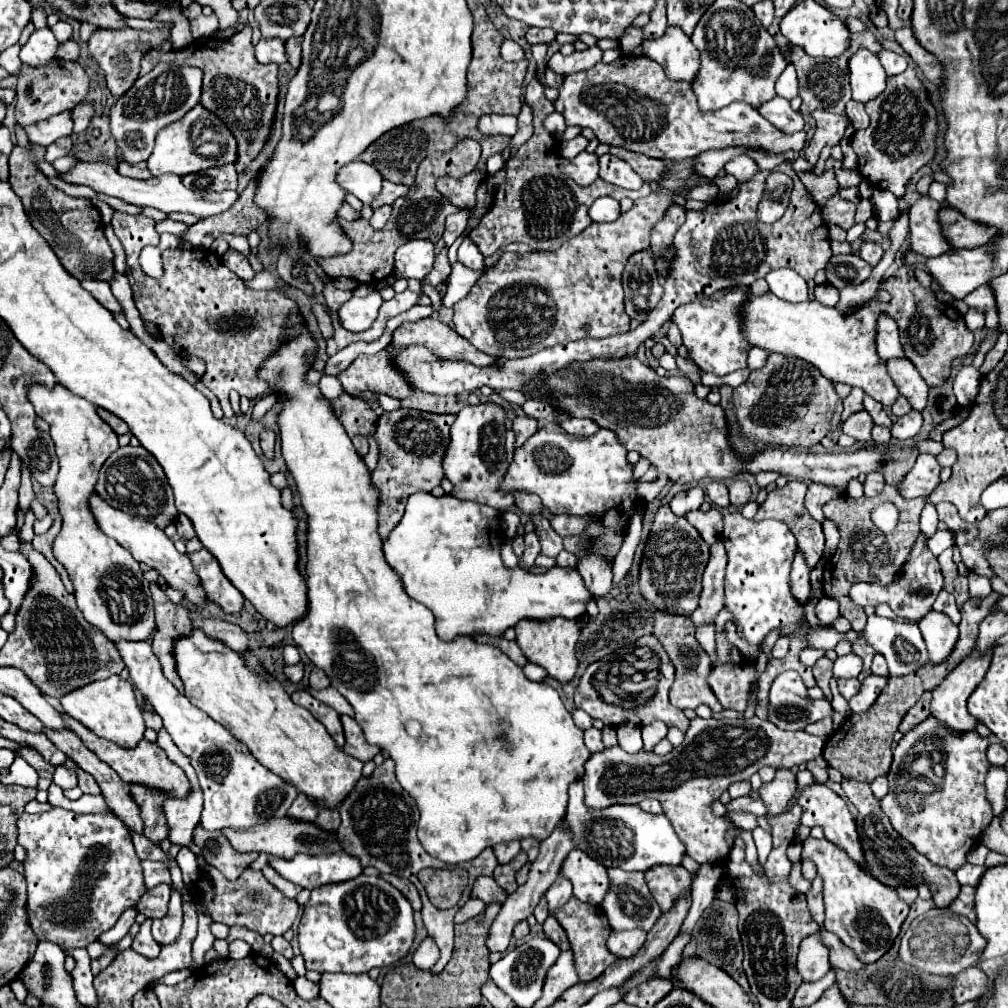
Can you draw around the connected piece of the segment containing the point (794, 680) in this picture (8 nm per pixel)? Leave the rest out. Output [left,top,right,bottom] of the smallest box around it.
[768,672,832,730]

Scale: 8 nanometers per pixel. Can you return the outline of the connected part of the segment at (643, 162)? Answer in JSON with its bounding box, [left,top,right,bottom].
[610,148,666,182]

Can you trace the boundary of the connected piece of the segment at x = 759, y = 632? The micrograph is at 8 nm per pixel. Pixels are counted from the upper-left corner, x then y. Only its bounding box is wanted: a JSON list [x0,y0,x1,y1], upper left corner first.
[722,512,804,646]

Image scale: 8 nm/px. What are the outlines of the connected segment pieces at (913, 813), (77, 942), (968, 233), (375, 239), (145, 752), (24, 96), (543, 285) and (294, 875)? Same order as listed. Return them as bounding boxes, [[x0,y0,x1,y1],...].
[[880,718,992,872],[18,808,146,948],[940,208,998,248],[316,174,458,286],[64,714,192,798],[16,60,90,126],[454,186,678,358],[268,852,364,890]]

